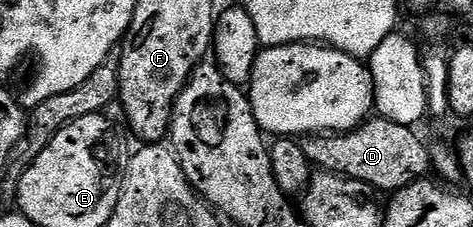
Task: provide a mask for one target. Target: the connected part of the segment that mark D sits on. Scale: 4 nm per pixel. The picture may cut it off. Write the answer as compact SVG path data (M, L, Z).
M377 115L347 135L306 136L303 146L310 162L318 170L349 178L350 181L361 181L377 191L396 191L413 181L422 180L431 169L430 146L425 146L413 132L410 127L385 121Z

